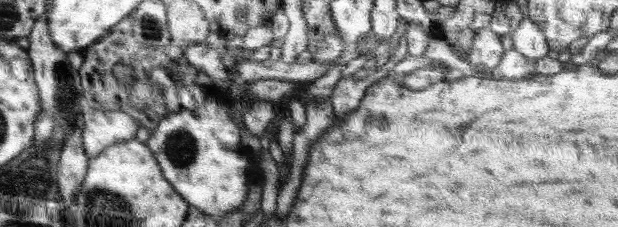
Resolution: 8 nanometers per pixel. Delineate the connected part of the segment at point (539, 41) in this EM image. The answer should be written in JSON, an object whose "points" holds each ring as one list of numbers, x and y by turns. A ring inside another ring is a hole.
{"points":[[524,18,512,35,513,48,530,60,542,59,549,51,543,31,529,18]]}

